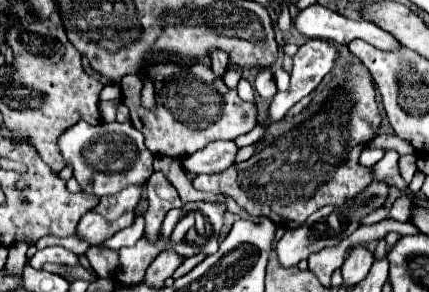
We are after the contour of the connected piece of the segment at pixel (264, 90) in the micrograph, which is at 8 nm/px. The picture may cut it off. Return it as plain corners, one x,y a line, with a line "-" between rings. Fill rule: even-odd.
263,69
257,77
255,77
255,91
263,97
263,99
271,99
275,93
277,93
277,87
275,87
275,79
273,79
273,73

